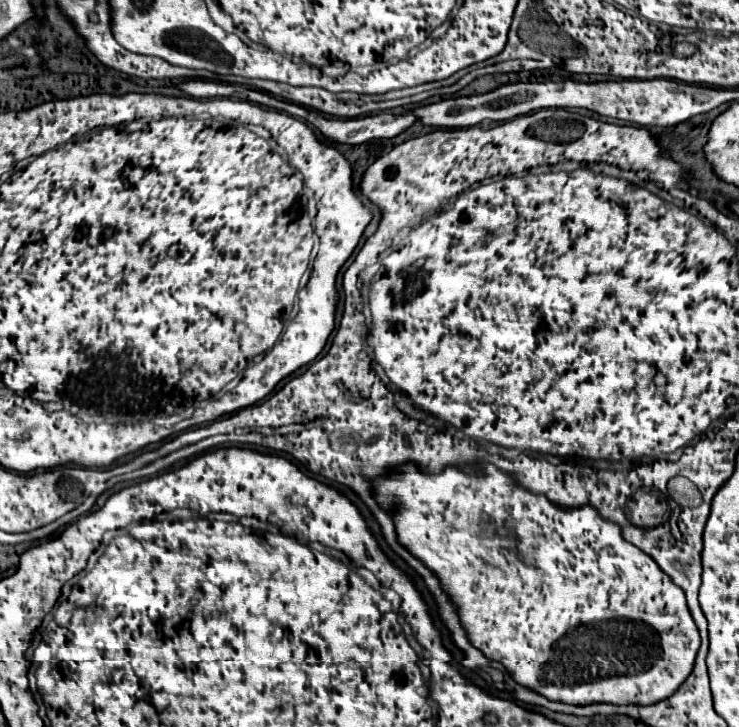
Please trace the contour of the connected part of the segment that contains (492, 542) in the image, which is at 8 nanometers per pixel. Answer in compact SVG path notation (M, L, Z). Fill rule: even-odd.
M413 465L413 467L405 467L405 471L397 471L397 475L389 475L389 479L377 479L373 483L377 501L385 509L393 511L393 519L395 519L395 527L397 527L397 535L401 543L413 555L417 555L417 559L421 559L433 573L439 575L441 583L445 585L445 591L459 605L459 615L461 615L463 627L469 631L471 643L479 647L489 659L501 661L521 685L527 685L553 701L565 701L573 705L577 703L651 705L655 701L671 697L679 689L679 685L689 677L697 649L699 649L699 629L687 609L683 591L671 583L671 579L657 567L657 563L649 555L641 553L635 545L627 543L621 537L621 529L615 523L601 519L593 507L579 507L579 509L563 511L541 495L531 495L529 491L521 487L513 487L511 477L499 471L497 467L483 465L483 471L485 471L483 477L475 477L471 469L449 467L439 475L429 475L429 473L419 471L417 465ZM495 529L509 529L513 531L513 535L507 533L507 537L499 537Z

